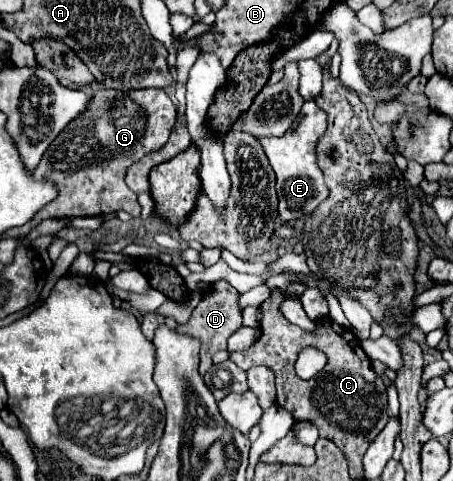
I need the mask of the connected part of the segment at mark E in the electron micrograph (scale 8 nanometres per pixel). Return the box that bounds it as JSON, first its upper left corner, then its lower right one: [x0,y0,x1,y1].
[258,101,328,223]

